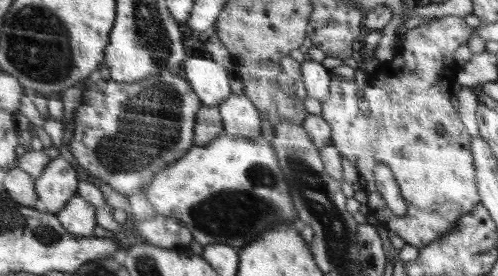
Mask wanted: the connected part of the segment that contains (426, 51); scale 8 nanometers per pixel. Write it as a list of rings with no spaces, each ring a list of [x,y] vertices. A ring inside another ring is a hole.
[[[432,16],[428,24],[420,24],[412,29],[403,29],[399,50],[392,61],[380,62],[371,81],[364,90],[369,112],[364,115],[358,107],[356,98],[358,87],[353,81],[329,71],[330,85],[328,99],[321,100],[321,118],[324,118],[333,132],[334,148],[354,164],[360,178],[366,180],[367,205],[364,210],[373,222],[381,223],[388,231],[400,236],[406,243],[423,249],[444,237],[458,218],[474,210],[482,202],[474,180],[473,148],[470,136],[460,122],[459,112],[454,114],[450,106],[451,86],[457,79],[460,67],[454,60],[454,52],[468,42],[472,30],[464,24],[464,17]],[[384,163],[390,167],[400,192],[406,202],[406,214],[397,217],[379,194],[374,180],[374,166]]]

